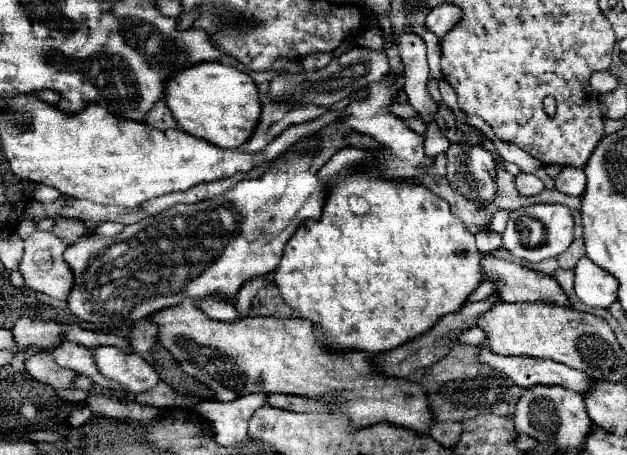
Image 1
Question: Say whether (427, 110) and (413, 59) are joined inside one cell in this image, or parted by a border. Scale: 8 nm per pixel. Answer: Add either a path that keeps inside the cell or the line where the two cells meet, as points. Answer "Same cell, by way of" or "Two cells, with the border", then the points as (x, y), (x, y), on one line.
Same cell, by way of (410, 86)

